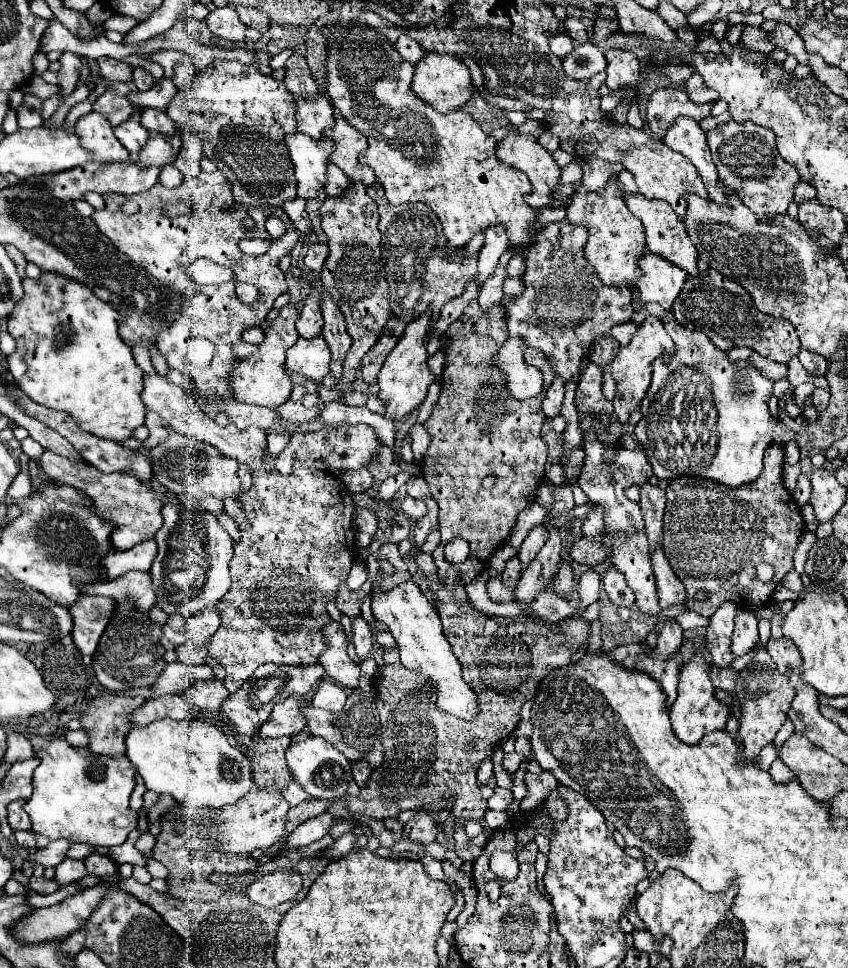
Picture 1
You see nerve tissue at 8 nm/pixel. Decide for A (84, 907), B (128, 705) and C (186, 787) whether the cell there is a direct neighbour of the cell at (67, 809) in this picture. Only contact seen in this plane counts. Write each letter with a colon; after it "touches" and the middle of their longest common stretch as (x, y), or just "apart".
A: apart
B: touches (103, 753)
C: touches (131, 762)

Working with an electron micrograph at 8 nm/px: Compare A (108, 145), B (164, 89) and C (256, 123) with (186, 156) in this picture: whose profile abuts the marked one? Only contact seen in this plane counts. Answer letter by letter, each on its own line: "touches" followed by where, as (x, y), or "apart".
A: apart
B: apart
C: touches (198, 137)

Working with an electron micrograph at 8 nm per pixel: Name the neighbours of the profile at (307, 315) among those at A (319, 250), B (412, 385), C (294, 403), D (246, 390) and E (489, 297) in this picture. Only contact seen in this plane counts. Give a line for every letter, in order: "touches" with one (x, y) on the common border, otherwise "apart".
A: apart
B: apart
C: apart
D: touches (295, 323)
E: apart

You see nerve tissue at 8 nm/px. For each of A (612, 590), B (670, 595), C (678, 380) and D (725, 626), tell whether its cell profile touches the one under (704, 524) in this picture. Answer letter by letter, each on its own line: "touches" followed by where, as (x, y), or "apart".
A: apart
B: touches (675, 574)
C: touches (725, 484)
D: touches (724, 602)

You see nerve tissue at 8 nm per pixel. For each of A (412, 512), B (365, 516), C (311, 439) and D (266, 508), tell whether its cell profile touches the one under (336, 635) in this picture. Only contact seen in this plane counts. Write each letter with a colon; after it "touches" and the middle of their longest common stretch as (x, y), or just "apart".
A: apart
B: apart
C: apart
D: touches (322, 640)

